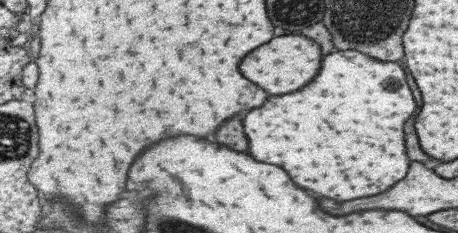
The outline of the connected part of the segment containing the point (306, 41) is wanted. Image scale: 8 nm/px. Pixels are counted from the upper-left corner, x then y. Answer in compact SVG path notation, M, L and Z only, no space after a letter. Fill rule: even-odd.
M280 36L274 38L272 42L268 42L268 46L260 46L260 50L254 50L252 54L248 54L248 58L244 58L244 66L240 66L240 70L244 70L244 76L252 82L256 82L258 86L264 86L270 94L280 96L280 94L290 94L290 92L298 92L300 88L308 86L322 70L322 48L318 42L310 40L310 38L302 38L302 36Z

